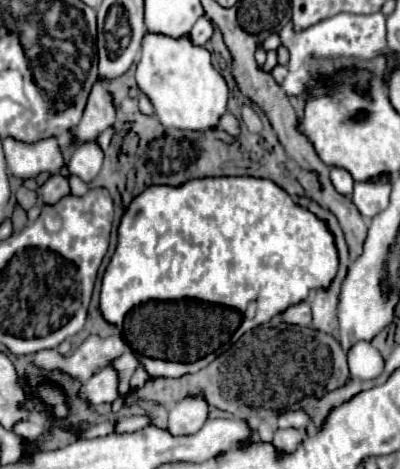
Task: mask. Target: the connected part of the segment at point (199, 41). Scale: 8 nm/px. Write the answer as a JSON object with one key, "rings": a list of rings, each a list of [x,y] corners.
{"rings":[[[201,16],[201,18],[195,22],[195,26],[191,28],[189,40],[191,40],[195,46],[205,46],[205,42],[211,38],[211,34],[213,34],[211,22],[209,22],[205,16]]]}

